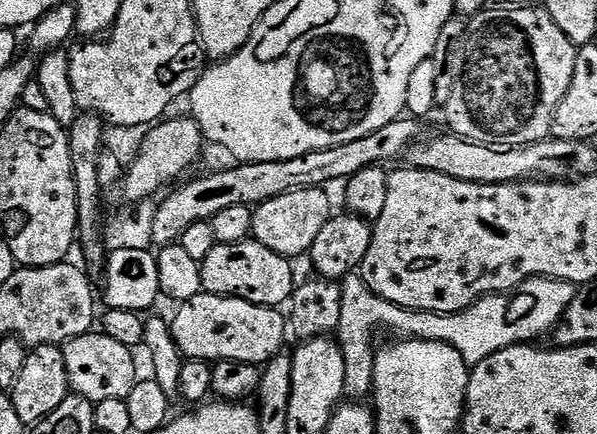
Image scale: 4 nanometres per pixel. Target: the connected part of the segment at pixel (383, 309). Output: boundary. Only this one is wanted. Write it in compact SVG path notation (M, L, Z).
M358 272L344 277L341 282L341 323L337 330L337 340L341 347L341 355L345 357L345 394L348 398L359 399L363 393L364 385L371 380L371 372L375 370L376 350L371 349L375 341L375 329L388 329L403 339L416 341L436 341L437 343L449 343L465 359L468 367L481 364L489 355L497 351L507 349L510 345L521 345L534 342L534 337L542 333L550 334L559 322L564 320L566 308L575 297L576 286L570 281L556 281L554 277L530 277L528 281L522 281L515 289L507 293L491 293L488 297L480 297L473 302L468 309L462 309L460 313L422 313L416 309L406 309L400 305L389 303L389 299L381 299L363 282Z

